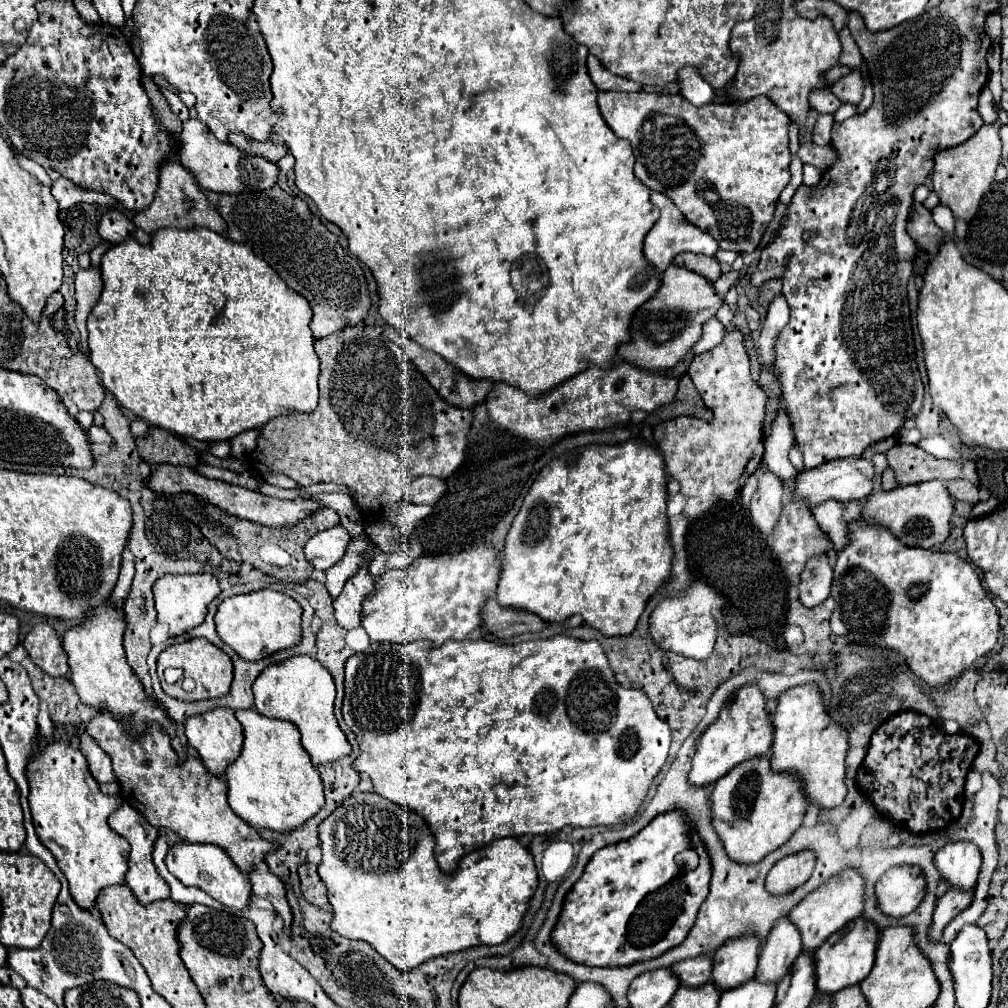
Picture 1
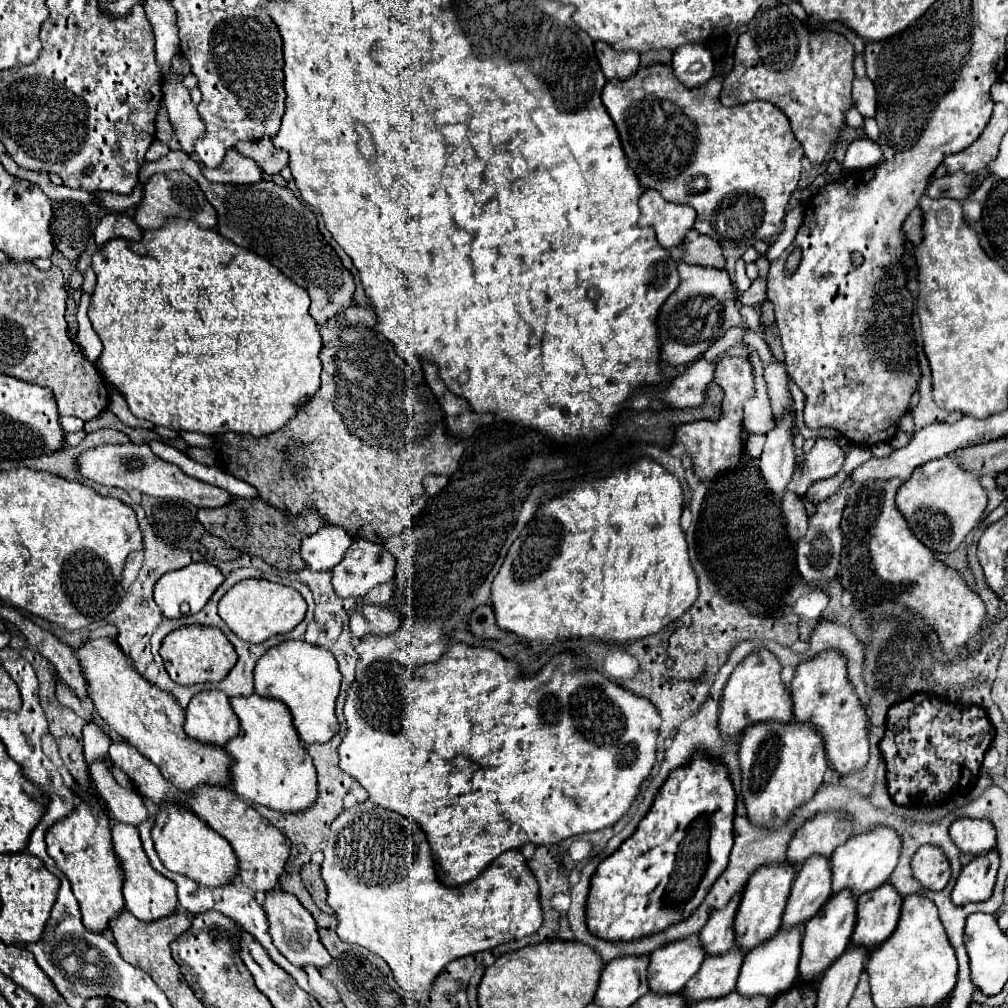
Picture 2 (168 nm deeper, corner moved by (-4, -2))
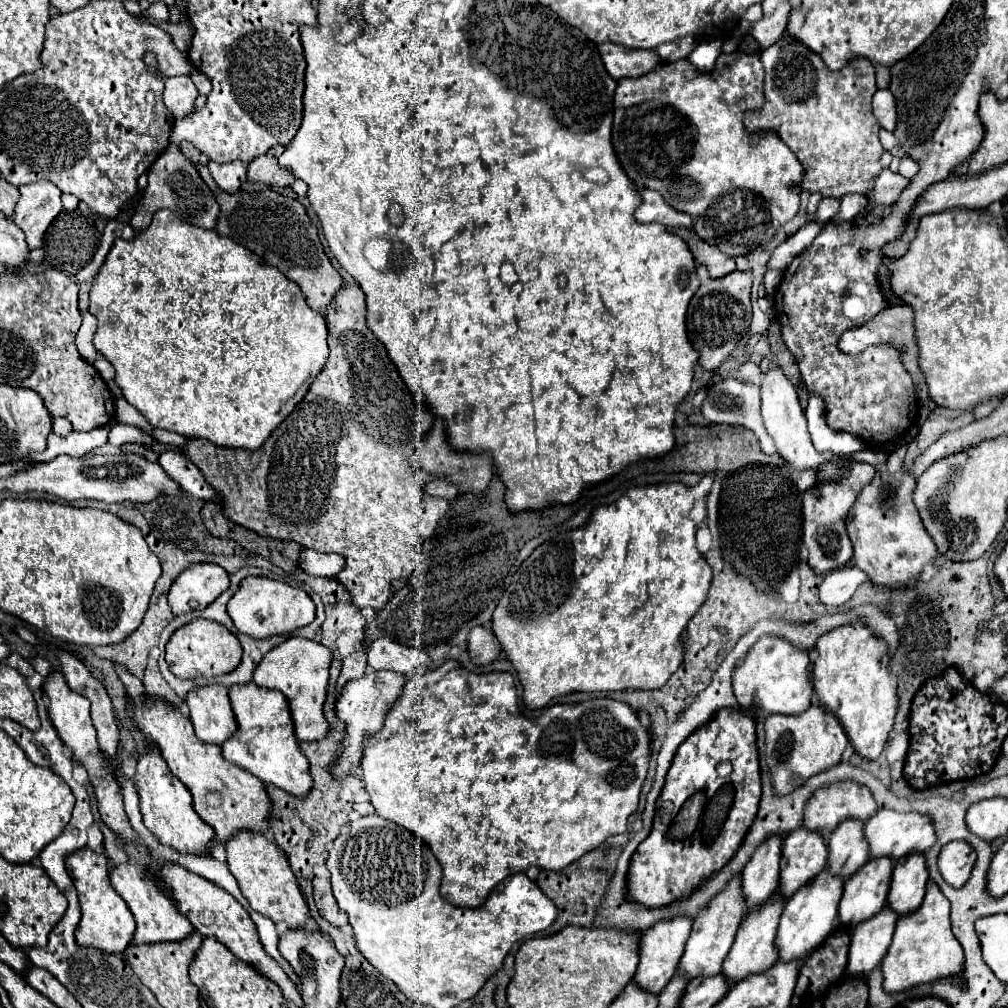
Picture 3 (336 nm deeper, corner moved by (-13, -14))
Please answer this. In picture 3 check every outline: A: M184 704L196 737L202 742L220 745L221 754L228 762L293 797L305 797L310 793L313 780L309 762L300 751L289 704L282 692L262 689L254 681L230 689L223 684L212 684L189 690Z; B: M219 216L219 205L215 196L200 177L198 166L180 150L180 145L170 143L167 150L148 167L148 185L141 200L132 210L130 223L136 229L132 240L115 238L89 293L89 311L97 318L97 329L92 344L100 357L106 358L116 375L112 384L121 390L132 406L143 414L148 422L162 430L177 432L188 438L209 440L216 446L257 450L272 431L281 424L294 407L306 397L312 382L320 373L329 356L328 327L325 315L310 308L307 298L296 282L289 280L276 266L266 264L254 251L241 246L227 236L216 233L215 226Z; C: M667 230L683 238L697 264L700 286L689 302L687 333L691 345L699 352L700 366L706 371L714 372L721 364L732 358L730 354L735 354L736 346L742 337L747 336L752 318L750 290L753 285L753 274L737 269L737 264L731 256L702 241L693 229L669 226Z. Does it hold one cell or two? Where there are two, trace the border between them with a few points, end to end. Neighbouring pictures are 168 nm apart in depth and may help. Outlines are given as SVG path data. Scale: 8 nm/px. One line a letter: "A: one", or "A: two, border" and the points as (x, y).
A: two, border (229, 689), (228, 697), (235, 718), (236, 728), (233, 734), (221, 745)
B: two, border (214, 229), (190, 223), (162, 208), (151, 216), (145, 229), (136, 233)
C: two, border (697, 265), (704, 264), (711, 277), (720, 277), (737, 269)

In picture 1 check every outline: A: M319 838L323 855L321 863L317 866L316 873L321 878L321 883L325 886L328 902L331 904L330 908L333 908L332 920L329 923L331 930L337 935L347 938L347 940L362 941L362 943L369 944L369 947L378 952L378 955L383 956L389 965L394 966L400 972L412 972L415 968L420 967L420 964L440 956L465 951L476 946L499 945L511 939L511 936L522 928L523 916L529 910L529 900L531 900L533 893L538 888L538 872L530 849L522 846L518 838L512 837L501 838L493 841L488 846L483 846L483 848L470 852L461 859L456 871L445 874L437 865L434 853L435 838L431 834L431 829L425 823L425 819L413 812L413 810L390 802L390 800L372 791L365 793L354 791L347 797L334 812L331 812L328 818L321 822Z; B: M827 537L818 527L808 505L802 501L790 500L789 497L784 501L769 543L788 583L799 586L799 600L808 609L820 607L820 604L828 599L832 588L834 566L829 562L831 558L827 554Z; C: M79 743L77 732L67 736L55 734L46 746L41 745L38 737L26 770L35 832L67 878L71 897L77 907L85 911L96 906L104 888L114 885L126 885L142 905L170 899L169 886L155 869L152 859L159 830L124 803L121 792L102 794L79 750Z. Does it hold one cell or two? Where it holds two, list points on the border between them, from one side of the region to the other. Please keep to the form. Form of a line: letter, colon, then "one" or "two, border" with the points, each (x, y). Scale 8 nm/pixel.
A: one
B: two, border (826, 553), (817, 552), (805, 562), (797, 581), (798, 584)
C: two, border (123, 804), (108, 816), (107, 822), (129, 845), (128, 867), (125, 874), (126, 884)

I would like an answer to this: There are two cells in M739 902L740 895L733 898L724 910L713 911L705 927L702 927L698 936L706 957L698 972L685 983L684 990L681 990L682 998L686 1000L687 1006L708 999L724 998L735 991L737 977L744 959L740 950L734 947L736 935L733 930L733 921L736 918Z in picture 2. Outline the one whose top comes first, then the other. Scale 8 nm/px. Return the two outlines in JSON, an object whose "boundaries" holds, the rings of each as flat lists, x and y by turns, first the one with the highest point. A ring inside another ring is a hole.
{"boundaries":[[[740,895,733,898,724,910,713,911,705,927,702,927,698,936,706,957,723,955,734,947,736,935,733,930,733,921,736,918,739,902]],[[733,947,723,955,705,957,700,969,681,990,686,1005,708,999,724,998,735,991,743,954]]]}

